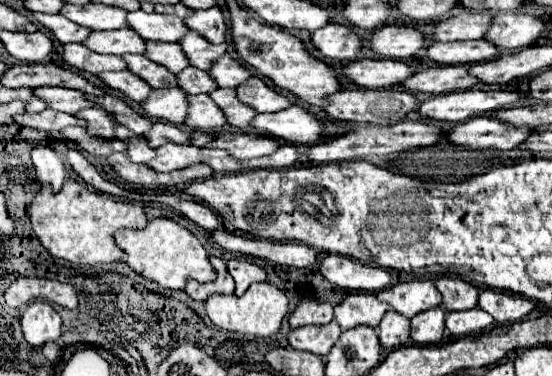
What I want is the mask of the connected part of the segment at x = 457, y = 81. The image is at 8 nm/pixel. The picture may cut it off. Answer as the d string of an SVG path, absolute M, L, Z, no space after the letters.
M453 64L453 66L431 66L407 78L403 88L409 92L423 92L423 94L447 94L455 90L475 88L479 80L469 74L467 66Z

